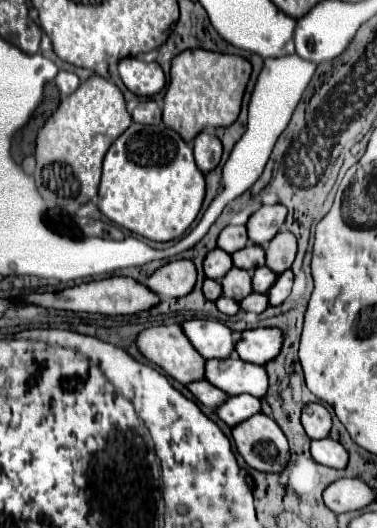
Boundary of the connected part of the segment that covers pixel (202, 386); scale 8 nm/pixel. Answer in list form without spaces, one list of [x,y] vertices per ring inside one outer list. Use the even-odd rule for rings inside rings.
[[[206,379],[202,381],[192,381],[186,385],[188,391],[206,407],[216,407],[218,403],[222,403],[226,399],[226,393],[222,393],[220,389],[216,389],[214,385],[210,385]]]

